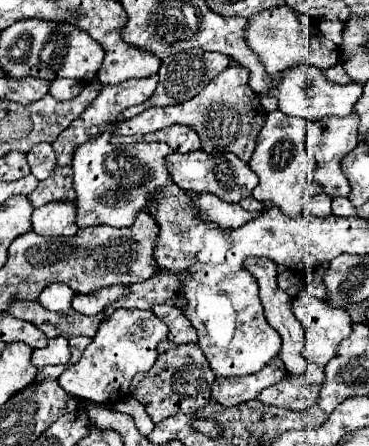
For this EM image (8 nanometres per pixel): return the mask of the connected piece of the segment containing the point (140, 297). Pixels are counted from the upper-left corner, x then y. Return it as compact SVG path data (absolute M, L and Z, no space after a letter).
M169 271L153 275L145 283L137 283L131 287L131 295L125 299L119 299L113 307L109 307L103 315L109 317L113 309L117 307L135 307L135 309L151 309L157 303L165 303L169 297L173 297L173 291L179 289L179 275L173 275Z

